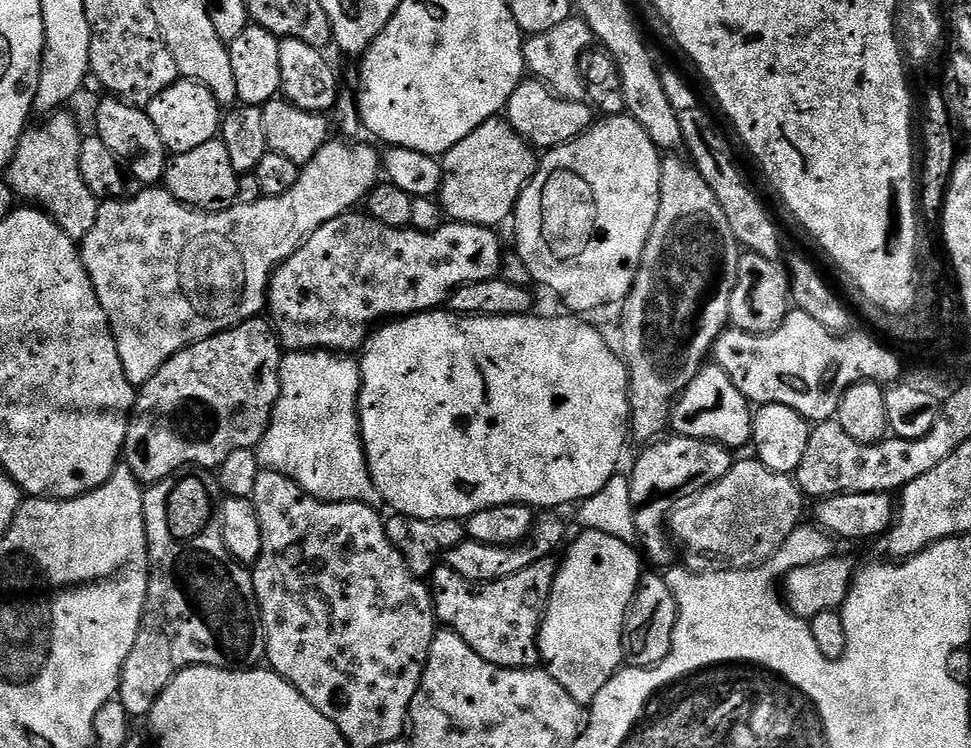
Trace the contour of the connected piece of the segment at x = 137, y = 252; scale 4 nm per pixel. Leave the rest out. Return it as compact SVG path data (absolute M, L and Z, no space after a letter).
M329 139L328 143L322 146L322 150L318 150L318 154L314 154L314 158L310 158L310 162L301 167L298 182L294 182L294 186L290 186L290 190L286 190L286 194L260 196L255 198L256 200L250 201L249 204L237 202L224 212L198 212L194 208L189 208L187 204L179 204L163 186L148 186L140 190L137 196L132 194L127 198L106 200L101 203L98 218L94 218L94 227L90 229L90 234L86 234L84 240L79 241L78 247L82 262L90 274L94 294L98 294L98 302L102 306L102 310L106 310L108 325L114 334L114 342L118 346L118 358L122 358L122 370L126 370L126 378L130 378L130 382L134 386L143 386L146 382L150 382L150 378L154 378L154 374L158 374L158 370L167 360L174 358L189 344L197 344L214 334L225 332L227 328L241 324L244 320L259 317L265 311L268 303L268 284L272 281L272 274L279 268L281 262L290 258L290 254L297 252L306 242L306 238L310 238L310 234L314 234L314 230L318 230L318 226L322 226L346 212L353 211L357 207L356 203L359 200L361 203L367 197L369 190L376 187L382 176L381 153L379 151L376 153L368 144L356 144L360 142L339 139Z

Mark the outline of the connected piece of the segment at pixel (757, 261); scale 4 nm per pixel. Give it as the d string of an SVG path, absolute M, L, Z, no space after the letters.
M745 251L740 258L738 274L730 290L731 327L738 332L766 334L773 332L783 322L790 311L788 273L783 263L762 258L762 254Z

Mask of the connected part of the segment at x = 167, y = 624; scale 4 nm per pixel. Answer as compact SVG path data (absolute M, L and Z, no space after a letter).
M195 466L185 468L174 474L170 474L165 480L151 485L144 493L144 529L148 539L148 597L144 603L144 617L138 630L138 638L134 638L134 650L126 658L120 675L120 690L118 699L120 705L128 711L129 717L147 717L151 713L156 699L170 686L170 682L182 670L187 668L231 668L233 670L252 670L257 667L259 660L263 661L266 656L266 641L264 638L264 623L260 620L260 607L254 594L254 582L251 571L245 565L238 564L226 550L222 538L222 526L220 525L220 510L218 499L221 495L217 477L209 469Z

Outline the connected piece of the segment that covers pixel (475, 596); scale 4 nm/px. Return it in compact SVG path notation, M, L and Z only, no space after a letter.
M555 555L534 562L526 570L510 578L502 578L489 584L475 584L450 570L446 566L434 569L430 577L432 605L436 608L436 619L445 629L457 632L486 662L499 668L535 668L540 660L540 624L544 620L544 611L548 608L548 599L556 581L558 560Z

